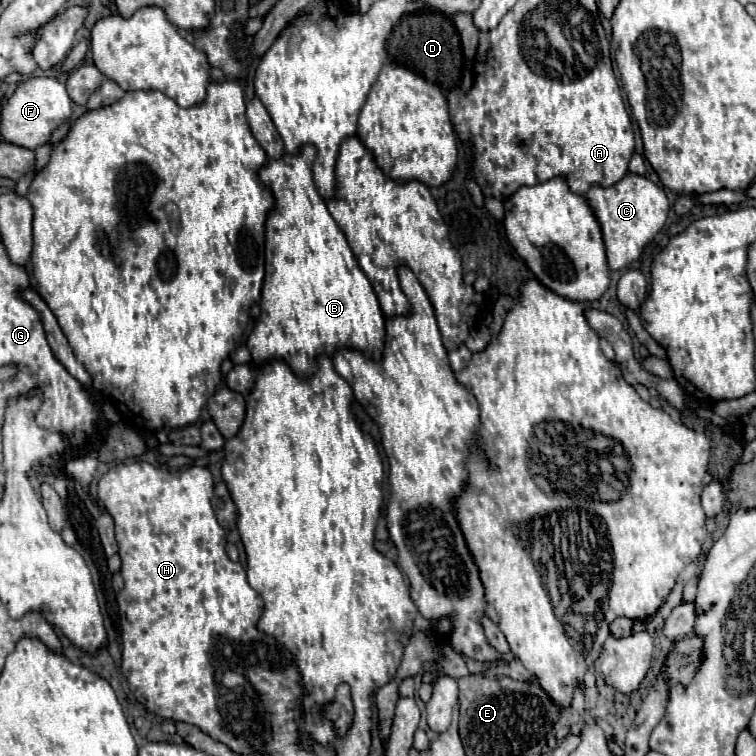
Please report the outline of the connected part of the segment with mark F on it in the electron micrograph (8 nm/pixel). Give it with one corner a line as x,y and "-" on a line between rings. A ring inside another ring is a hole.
51,76
29,78
19,84
19,88
9,98
7,106
1,112
1,134
7,142
35,150
41,144
49,142
51,134
65,124
73,114
73,100
67,94
65,84

